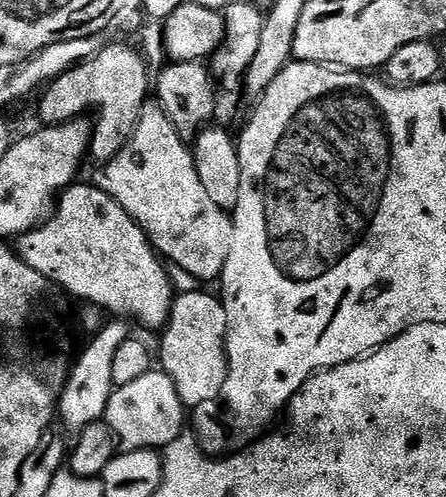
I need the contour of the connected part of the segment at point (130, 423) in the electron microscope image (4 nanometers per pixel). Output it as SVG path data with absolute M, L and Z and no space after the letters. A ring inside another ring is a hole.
M153 368L138 380L115 388L107 405L105 421L124 451L165 448L184 434L186 426L183 425L186 422L188 425L189 410L181 396L177 396L177 384L173 384L162 369Z

